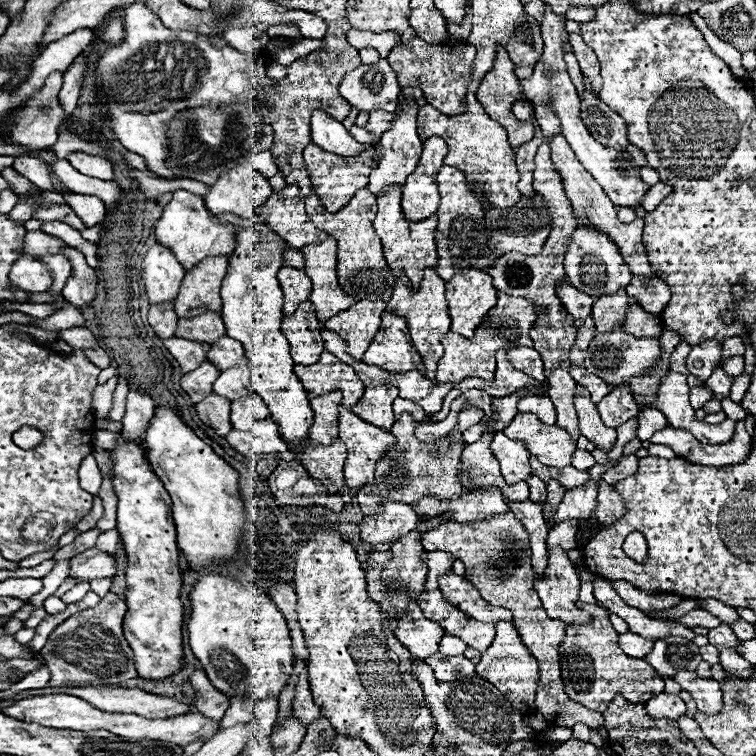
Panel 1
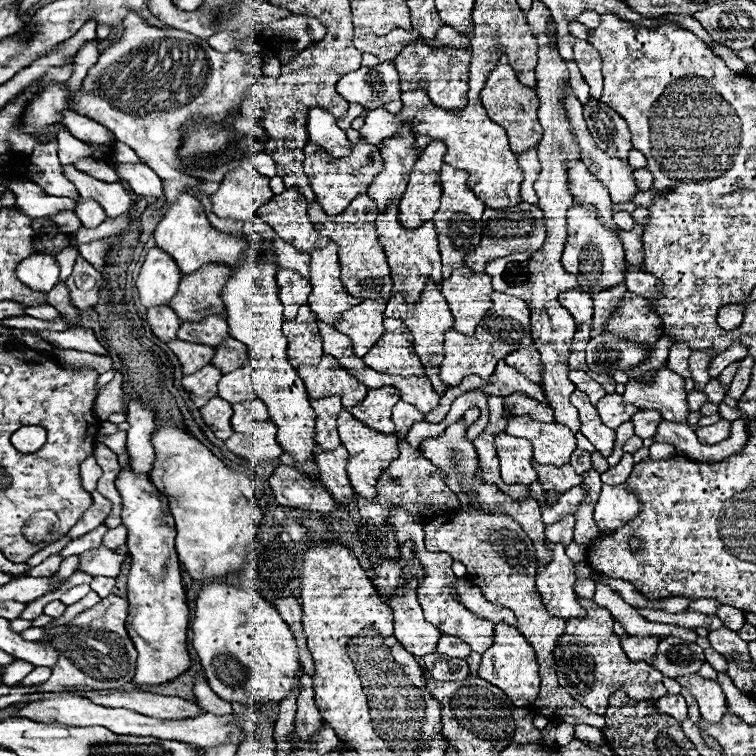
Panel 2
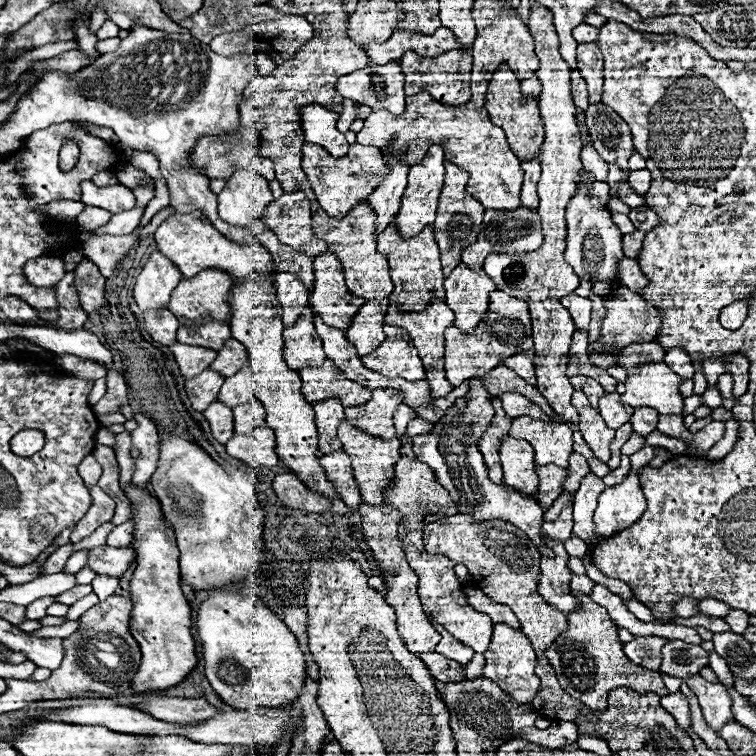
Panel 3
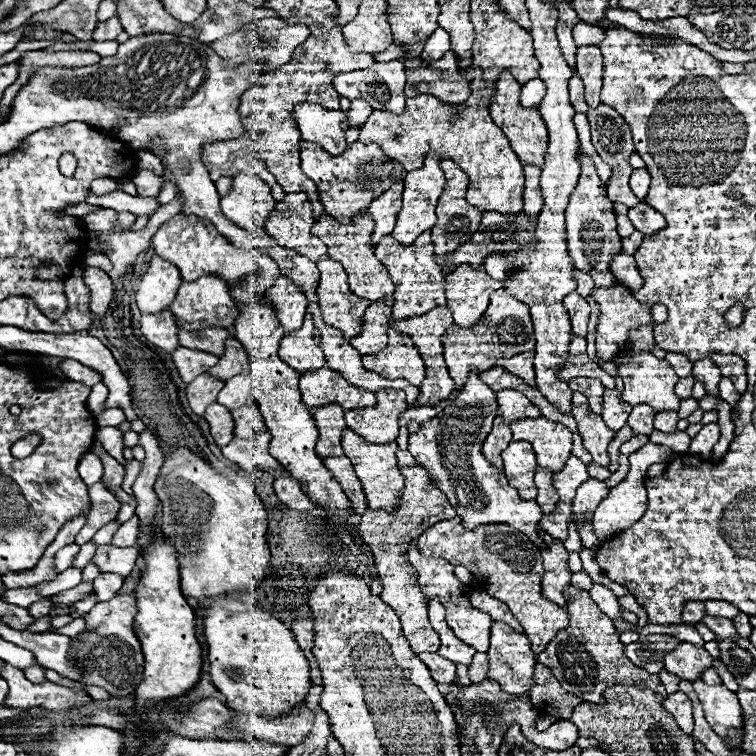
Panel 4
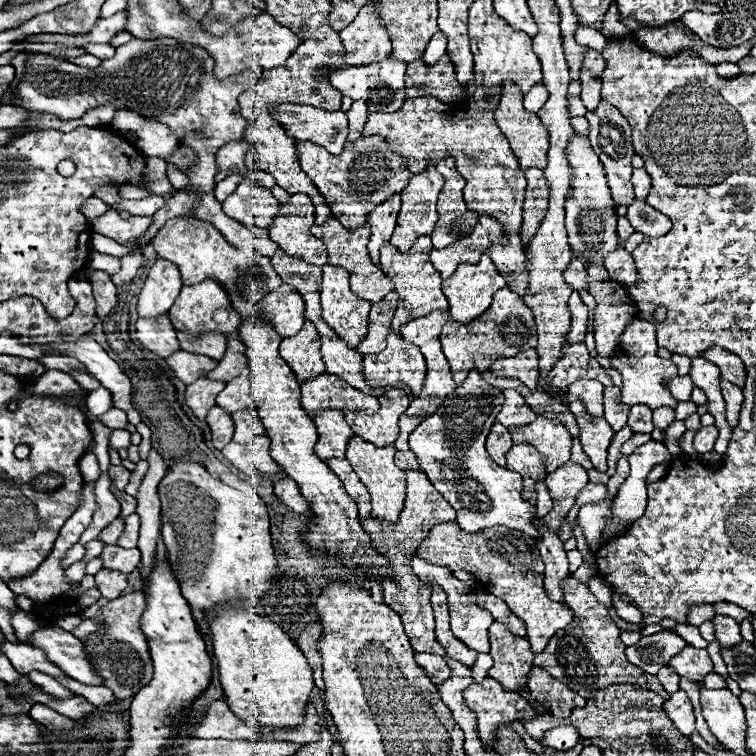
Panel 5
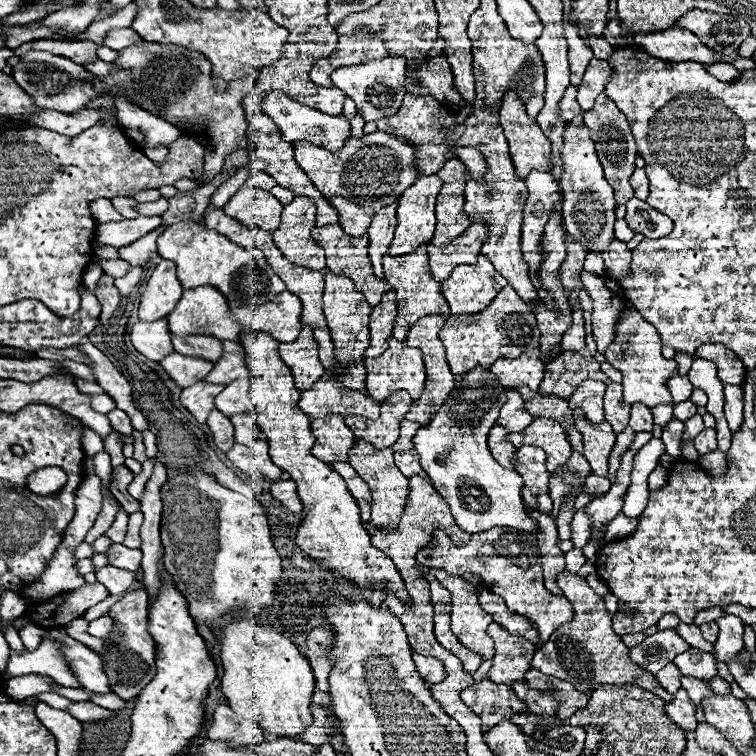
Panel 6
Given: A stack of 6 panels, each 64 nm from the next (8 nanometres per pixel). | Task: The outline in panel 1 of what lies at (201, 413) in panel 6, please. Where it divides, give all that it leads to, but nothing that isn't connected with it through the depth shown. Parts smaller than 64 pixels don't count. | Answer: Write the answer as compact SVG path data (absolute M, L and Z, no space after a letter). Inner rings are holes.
M204 362L200 368L196 368L196 370L188 372L188 374L184 374L182 380L180 380L180 384L182 384L182 388L186 390L186 394L192 398L192 402L198 404L198 402L202 402L208 394L214 392L212 384L216 382L218 374L220 374L220 370L218 370L214 364Z

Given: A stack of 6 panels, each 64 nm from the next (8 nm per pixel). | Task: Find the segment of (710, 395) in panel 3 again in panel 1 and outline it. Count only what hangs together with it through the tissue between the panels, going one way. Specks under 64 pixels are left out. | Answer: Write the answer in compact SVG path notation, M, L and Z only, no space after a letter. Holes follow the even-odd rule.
M720 368L716 372L712 372L712 376L706 380L706 388L712 392L714 400L726 398L730 392L730 386L732 386L732 378L728 378L724 374L724 370L720 370Z

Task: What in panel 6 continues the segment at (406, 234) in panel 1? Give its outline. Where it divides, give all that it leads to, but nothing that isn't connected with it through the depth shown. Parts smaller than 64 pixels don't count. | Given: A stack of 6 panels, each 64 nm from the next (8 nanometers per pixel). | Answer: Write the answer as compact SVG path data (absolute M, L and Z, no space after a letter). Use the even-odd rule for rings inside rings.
M426 244L418 246L412 254L406 256L384 256L384 276L394 288L398 296L398 316L396 316L396 326L394 326L394 338L396 340L406 340L410 326L418 322L422 316L428 314L440 314L440 316L450 316L448 302L442 298L440 286L436 280L430 278L430 268L428 268L428 254L426 254Z

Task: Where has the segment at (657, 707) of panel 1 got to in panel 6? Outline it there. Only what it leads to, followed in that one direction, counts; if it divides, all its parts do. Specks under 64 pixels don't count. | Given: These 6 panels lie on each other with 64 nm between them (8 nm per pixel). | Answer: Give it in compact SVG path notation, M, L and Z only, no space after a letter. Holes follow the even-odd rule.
M680 688L674 694L674 700L670 704L666 704L666 714L682 728L682 730L696 730L696 706L694 702L688 698L688 692L684 688Z

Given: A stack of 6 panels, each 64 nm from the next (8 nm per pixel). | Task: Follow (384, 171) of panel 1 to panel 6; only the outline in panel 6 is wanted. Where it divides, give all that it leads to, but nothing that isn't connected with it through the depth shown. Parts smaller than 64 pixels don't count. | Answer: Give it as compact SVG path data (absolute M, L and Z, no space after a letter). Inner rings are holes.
M392 204L392 206L380 210L380 212L374 216L372 226L368 228L368 238L370 238L370 262L372 262L374 274L378 274L378 280L384 280L382 256L388 254L390 242L392 242L392 238L394 238L396 206L398 206L398 204Z

